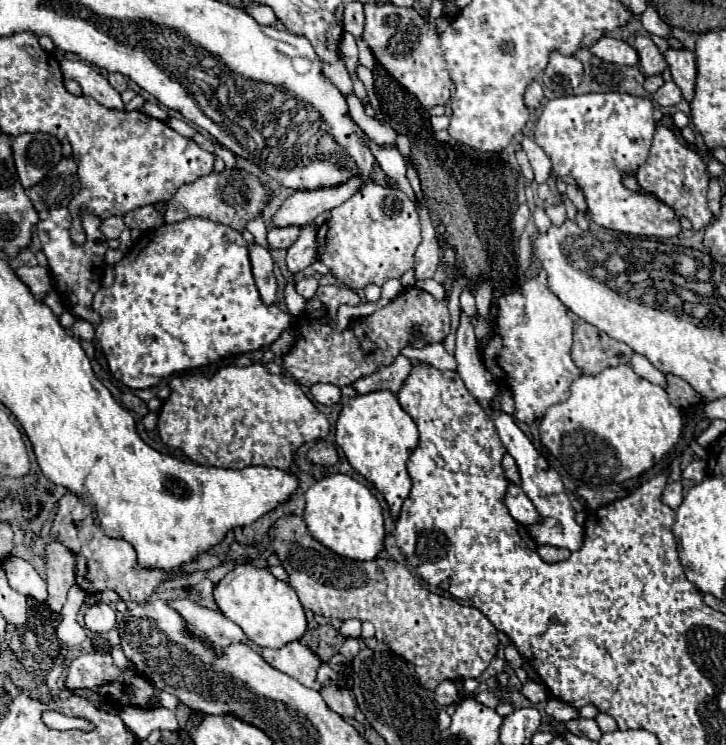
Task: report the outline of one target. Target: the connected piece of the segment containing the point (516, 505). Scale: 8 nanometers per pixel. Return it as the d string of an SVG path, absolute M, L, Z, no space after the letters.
M509 482L507 492L505 492L505 496L503 496L503 502L505 502L509 514L511 514L517 522L521 522L521 524L539 522L539 514L537 514L537 510L535 510L535 506L531 504L531 500L527 498L527 494L523 494L523 490L521 490L517 484Z

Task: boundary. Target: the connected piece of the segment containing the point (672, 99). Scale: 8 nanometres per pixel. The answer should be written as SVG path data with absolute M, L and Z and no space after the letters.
M665 82L655 94L653 100L659 102L661 106L677 106L681 102L681 90L675 86L675 82Z

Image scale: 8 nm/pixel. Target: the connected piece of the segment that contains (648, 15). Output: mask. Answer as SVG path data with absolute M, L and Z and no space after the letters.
M651 2L647 4L647 8L645 8L643 16L641 16L641 24L649 34L659 34L663 38L667 38L667 34L669 34L669 26L659 18L659 14L657 14L657 10L655 10L655 6Z

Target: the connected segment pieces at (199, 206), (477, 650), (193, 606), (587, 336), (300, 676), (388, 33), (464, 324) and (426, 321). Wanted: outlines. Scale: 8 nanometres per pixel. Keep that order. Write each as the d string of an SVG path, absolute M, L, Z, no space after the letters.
M225 170L221 174L211 172L209 176L203 176L191 184L183 184L173 200L167 204L165 210L165 220L167 222L179 222L185 220L187 216L199 216L199 218L209 218L213 222L231 226L233 230L243 230L245 224L263 212L265 200L271 198L271 192L261 184L259 178L241 174L239 170Z
M295 514L281 516L269 530L269 538L273 544L273 550L277 558L281 560L285 572L289 574L289 584L295 588L301 604L315 614L321 614L325 618L337 618L337 620L369 620L377 628L377 640L391 646L393 652L409 660L419 676L419 682L425 688L435 690L439 682L443 680L467 680L477 678L491 662L491 658L497 652L497 628L487 620L485 614L481 614L473 606L463 606L453 598L437 596L429 590L425 590L413 574L395 560L375 558L369 562L357 562L343 558L329 548L325 548L321 542L317 542L303 522L303 518Z
M181 598L181 600L169 602L169 606L177 610L195 632L201 632L203 636L207 636L207 640L217 648L225 648L235 642L249 642L245 632L235 622L227 620L221 612L213 612L201 606L195 600Z
M579 322L575 326L571 358L577 364L577 368L581 368L583 374L593 376L609 366L627 364L631 356L633 350L627 344L613 340L603 330L587 322Z
M289 642L287 646L273 650L273 648L263 648L261 656L265 658L267 664L273 668L289 674L291 678L299 680L307 688L315 688L317 684L317 670L325 664L313 650L299 642Z
M365 4L365 30L361 34L363 42L369 46L377 62L411 94L417 96L417 100L425 108L433 108L437 104L445 104L449 100L451 92L451 78L447 72L447 64L443 62L443 54L439 48L439 34L433 28L429 20L425 20L417 10L413 8L399 8L393 4Z
M461 312L461 322L457 328L457 348L455 348L455 360L457 360L457 372L467 386L467 390L475 396L475 400L491 410L493 400L497 398L497 382L493 374L483 366L477 338L473 334L473 318L467 318L467 314Z
M319 286L317 300L325 304L325 316L311 318L303 314L293 318L291 330L297 334L297 342L283 356L283 368L303 386L313 386L317 382L351 386L355 380L391 364L399 356L401 348L411 346L413 330L419 330L427 344L435 344L443 342L451 328L447 300L435 300L429 292L417 286L405 286L385 308L373 312L367 318L351 320L341 332L335 330L337 308L341 304L359 304L359 296L347 286Z

